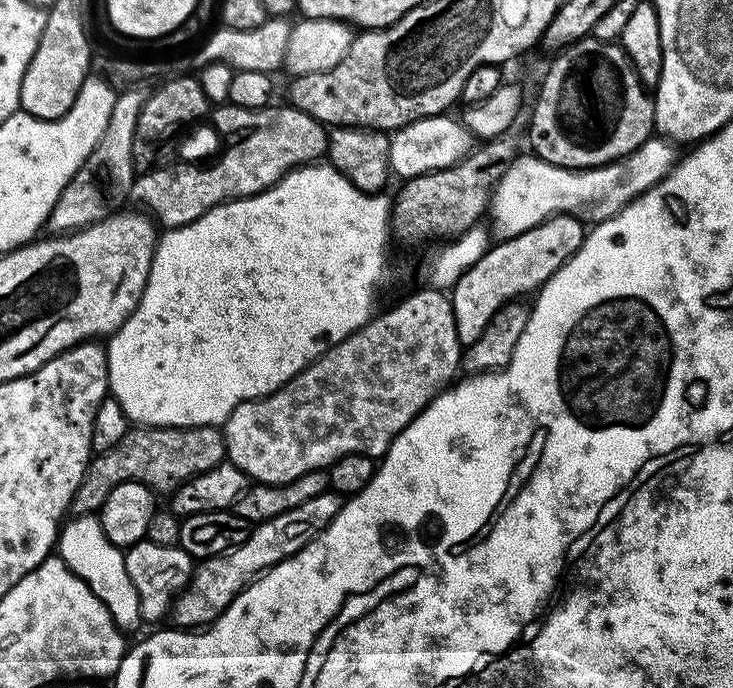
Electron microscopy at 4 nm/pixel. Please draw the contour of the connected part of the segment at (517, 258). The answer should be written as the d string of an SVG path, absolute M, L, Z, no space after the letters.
M561 214L550 216L538 226L517 236L512 236L509 240L493 243L484 256L478 258L478 262L474 262L474 266L466 269L458 278L458 282L453 284L450 289L454 306L454 326L458 326L458 338L461 345L467 346L478 342L478 334L482 334L482 330L486 330L490 318L494 318L494 314L498 314L498 310L502 310L502 306L506 306L512 300L527 297L527 292L535 293L543 288L544 283L582 246L585 235L586 228L581 221L577 220L575 216Z

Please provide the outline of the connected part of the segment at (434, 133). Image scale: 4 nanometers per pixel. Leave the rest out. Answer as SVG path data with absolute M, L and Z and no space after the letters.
M441 114L439 116L431 116L430 118L424 118L424 119L418 119L416 122L408 123L406 126L396 129L393 134L389 137L389 140L391 142L390 144L390 170L396 175L396 173L400 176L399 179L405 180L405 179L412 179L414 177L418 177L422 175L423 173L433 172L434 170L438 169L446 169L450 166L457 164L458 161L464 160L465 157L469 155L469 153L474 149L476 146L476 137L473 135L471 131L465 125L463 124L463 121L460 121L459 119L452 119L450 118L451 115L448 114Z

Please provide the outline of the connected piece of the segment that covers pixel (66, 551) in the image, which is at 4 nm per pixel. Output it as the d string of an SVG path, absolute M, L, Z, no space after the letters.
M73 515L61 527L58 533L58 556L64 560L70 571L105 604L106 610L110 612L120 629L127 630L141 625L137 591L126 572L124 552L114 547L110 538L106 538L95 515Z

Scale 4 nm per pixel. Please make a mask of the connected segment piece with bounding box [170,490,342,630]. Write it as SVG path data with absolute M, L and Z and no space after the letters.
M329 490L318 494L318 498L310 498L310 502L302 502L302 506L286 510L286 514L278 514L278 518L270 518L255 525L242 546L224 552L221 556L199 561L195 565L188 587L172 601L170 620L176 623L173 625L180 630L200 630L215 624L218 617L228 609L230 602L234 602L237 594L248 587L257 576L298 554L315 536L326 530L326 526L334 522L341 503L339 492Z

